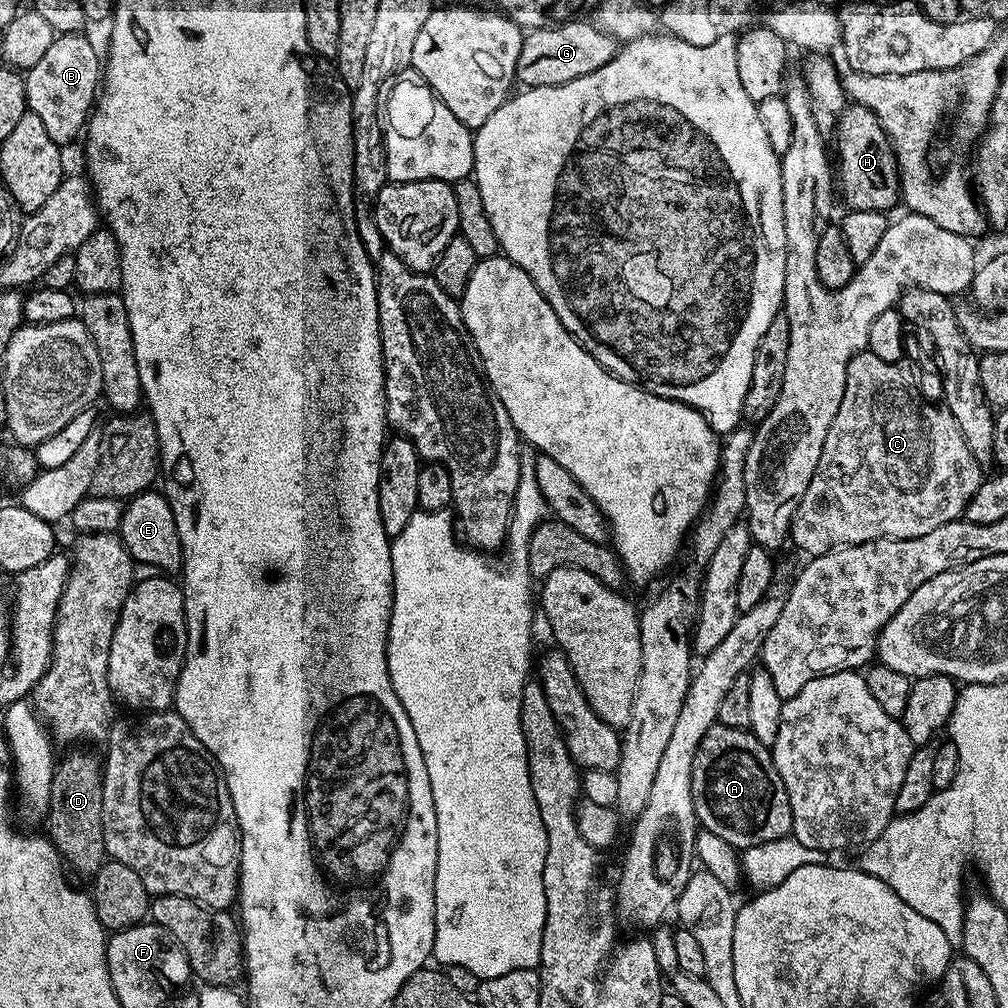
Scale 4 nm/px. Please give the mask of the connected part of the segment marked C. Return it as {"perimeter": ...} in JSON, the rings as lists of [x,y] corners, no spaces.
{"perimeter":[[[870,351],[859,352],[854,358],[850,358],[848,369],[846,370],[846,390],[842,394],[842,406],[838,406],[838,414],[834,414],[834,422],[830,422],[830,434],[826,434],[826,442],[822,446],[822,458],[818,462],[818,470],[814,470],[814,478],[810,478],[810,486],[806,486],[806,494],[802,494],[802,502],[798,502],[798,510],[794,510],[794,518],[792,519],[792,530],[790,533],[791,543],[796,543],[802,551],[808,552],[809,557],[821,556],[835,548],[845,548],[847,544],[861,544],[862,542],[870,542],[871,540],[905,540],[906,538],[922,538],[922,534],[930,534],[930,530],[938,530],[938,526],[946,526],[946,522],[951,520],[959,520],[963,517],[964,507],[970,502],[970,498],[974,494],[974,490],[978,490],[982,479],[982,469],[980,463],[974,458],[974,454],[970,454],[970,446],[966,446],[966,438],[962,438],[962,430],[958,430],[958,422],[954,422],[954,414],[950,414],[948,409],[939,403],[927,404],[920,397],[918,389],[912,385],[912,380],[908,377],[908,372],[903,368],[903,363],[882,362],[882,358],[878,358],[878,354]]]}

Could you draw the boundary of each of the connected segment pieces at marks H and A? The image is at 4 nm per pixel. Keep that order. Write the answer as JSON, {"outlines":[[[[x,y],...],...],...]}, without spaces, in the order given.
{"outlines":[[[[853,103],[851,106],[845,107],[844,113],[838,117],[836,127],[834,129],[834,137],[836,136],[836,152],[834,148],[834,156],[840,159],[840,168],[838,164],[838,180],[840,176],[840,192],[844,195],[844,200],[848,203],[847,207],[851,210],[874,210],[875,212],[891,213],[891,208],[895,204],[901,203],[900,199],[900,171],[896,165],[896,158],[892,150],[892,141],[888,139],[888,135],[884,132],[884,127],[878,122],[878,118],[866,106],[858,103]]],[[[717,722],[706,730],[706,738],[698,742],[698,750],[694,754],[692,801],[699,827],[705,832],[718,834],[718,838],[730,842],[737,850],[758,846],[762,842],[774,842],[789,835],[792,830],[790,798],[772,761],[769,745],[758,742],[758,738],[754,738],[754,734],[746,728],[722,726]]]]}

